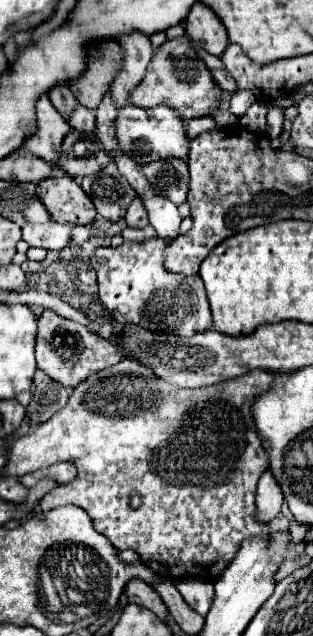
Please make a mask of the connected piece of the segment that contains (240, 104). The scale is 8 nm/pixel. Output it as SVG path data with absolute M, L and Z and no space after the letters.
M234 92L232 94L232 98L230 98L230 112L234 114L234 116L242 116L248 108L250 108L250 104L254 102L256 98L252 98L252 94L244 94L244 92Z

